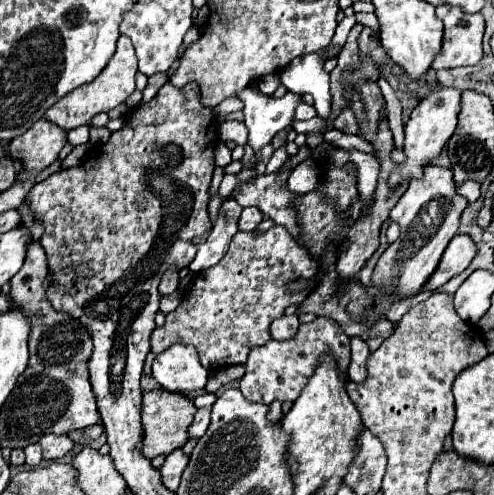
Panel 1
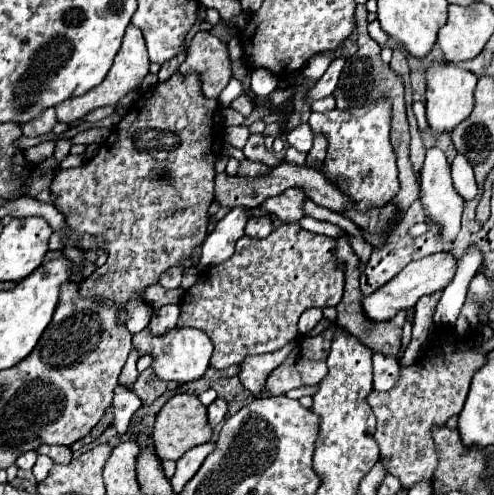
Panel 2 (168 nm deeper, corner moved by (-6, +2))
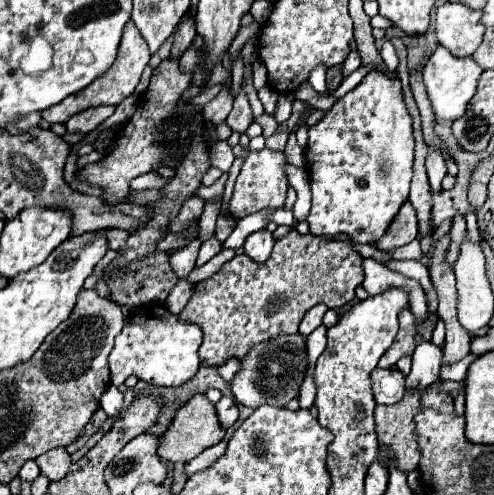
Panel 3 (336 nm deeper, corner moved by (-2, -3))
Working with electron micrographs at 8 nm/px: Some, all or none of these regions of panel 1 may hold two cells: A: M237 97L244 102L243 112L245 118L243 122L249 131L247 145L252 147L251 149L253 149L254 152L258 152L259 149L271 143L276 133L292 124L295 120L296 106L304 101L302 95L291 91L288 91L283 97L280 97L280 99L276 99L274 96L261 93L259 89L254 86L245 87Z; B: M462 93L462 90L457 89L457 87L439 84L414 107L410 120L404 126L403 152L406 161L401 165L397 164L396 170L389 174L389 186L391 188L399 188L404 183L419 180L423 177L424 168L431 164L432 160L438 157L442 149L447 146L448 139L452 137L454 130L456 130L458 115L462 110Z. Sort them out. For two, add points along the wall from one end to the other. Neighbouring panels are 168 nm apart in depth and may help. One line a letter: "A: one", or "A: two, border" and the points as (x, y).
A: one
B: one

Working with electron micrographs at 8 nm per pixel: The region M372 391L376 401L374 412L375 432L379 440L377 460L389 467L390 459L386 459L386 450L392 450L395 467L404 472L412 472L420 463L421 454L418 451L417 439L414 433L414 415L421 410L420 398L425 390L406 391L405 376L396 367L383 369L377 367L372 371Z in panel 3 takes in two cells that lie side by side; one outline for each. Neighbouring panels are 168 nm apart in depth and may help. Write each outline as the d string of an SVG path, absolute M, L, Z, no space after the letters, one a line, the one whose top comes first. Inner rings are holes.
M377 367L372 371L371 378L376 405L393 405L402 400L406 392L405 376L396 367Z
M425 390L406 391L400 402L393 405L376 405L374 412L375 432L379 440L377 460L389 467L390 459L386 459L386 450L392 450L395 467L399 467L404 472L412 472L420 463L421 454L418 451L417 439L414 433L414 415L421 410L420 398Z

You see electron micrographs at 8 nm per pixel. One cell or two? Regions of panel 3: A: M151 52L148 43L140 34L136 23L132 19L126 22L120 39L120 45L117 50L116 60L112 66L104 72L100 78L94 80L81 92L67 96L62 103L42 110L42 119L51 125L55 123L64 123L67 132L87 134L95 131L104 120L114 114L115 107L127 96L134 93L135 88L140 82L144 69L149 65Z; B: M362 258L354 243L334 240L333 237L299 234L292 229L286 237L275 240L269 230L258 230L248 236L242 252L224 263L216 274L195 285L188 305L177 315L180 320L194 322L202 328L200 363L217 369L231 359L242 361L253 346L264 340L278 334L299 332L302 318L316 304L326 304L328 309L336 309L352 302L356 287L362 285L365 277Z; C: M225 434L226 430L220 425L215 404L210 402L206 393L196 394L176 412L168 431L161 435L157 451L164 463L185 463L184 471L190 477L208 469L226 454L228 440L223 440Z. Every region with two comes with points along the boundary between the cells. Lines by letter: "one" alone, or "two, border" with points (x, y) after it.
A: two, border (115, 106), (113, 104), (91, 106), (74, 113), (64, 123)
B: two, border (275, 240), (270, 255), (264, 261), (255, 261), (241, 252)
C: two, border (222, 440), (206, 447), (197, 455), (184, 462)

